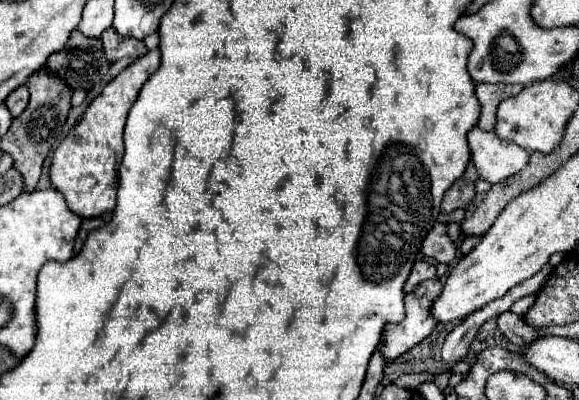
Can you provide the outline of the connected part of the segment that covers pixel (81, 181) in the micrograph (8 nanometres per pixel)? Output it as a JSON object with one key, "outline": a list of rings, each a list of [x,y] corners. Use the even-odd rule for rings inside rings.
{"outline":[[[158,49],[148,51],[146,57],[140,57],[130,67],[126,67],[88,105],[84,117],[70,129],[70,133],[64,137],[60,147],[54,151],[52,167],[50,167],[52,187],[64,195],[68,209],[80,215],[82,219],[100,217],[116,207],[116,185],[118,185],[116,149],[124,149],[122,133],[124,133],[128,111],[134,105],[142,85],[158,67],[160,67]]]}

